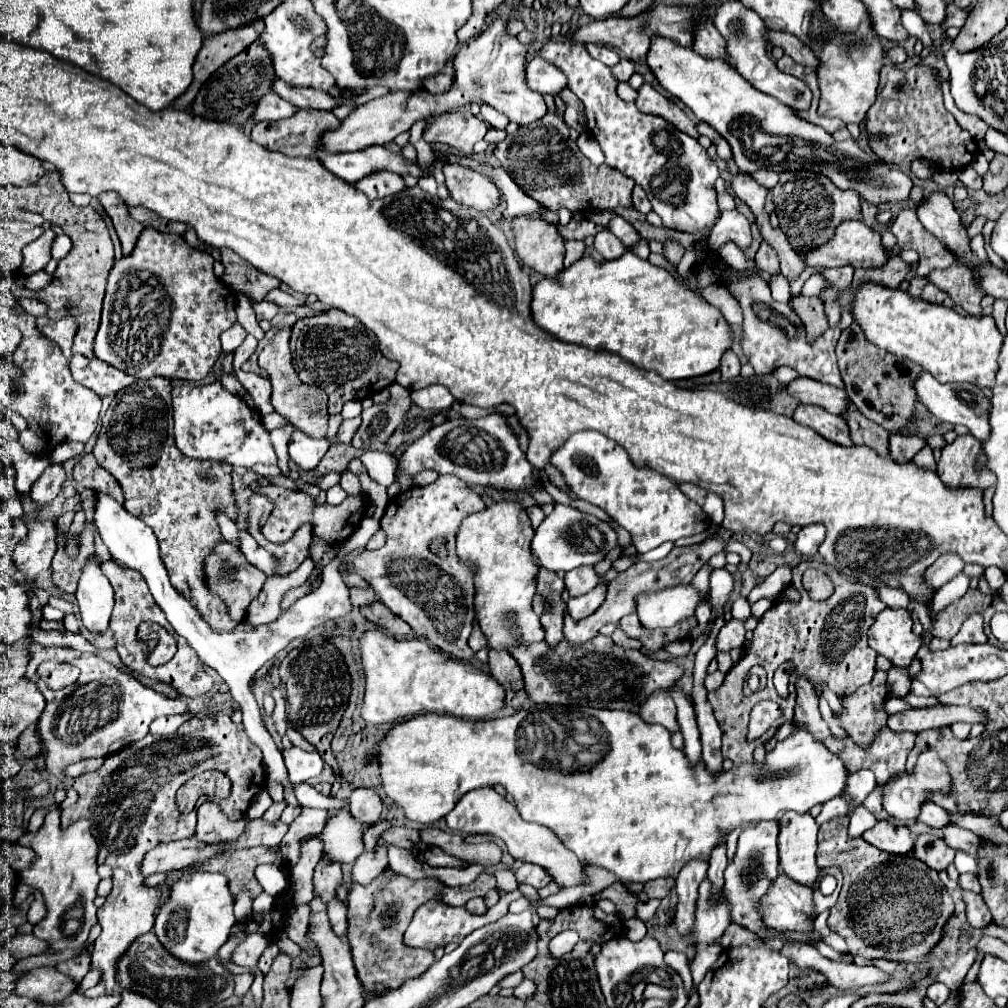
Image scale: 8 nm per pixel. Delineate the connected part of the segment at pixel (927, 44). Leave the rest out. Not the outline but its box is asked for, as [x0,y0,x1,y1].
[901,11,943,54]

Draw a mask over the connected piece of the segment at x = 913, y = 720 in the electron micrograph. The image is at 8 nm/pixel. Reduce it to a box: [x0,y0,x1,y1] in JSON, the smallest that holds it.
[887,705,983,733]

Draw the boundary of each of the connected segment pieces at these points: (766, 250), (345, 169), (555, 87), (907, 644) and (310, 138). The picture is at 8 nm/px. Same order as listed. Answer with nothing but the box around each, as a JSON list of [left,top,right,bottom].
[[755,241,779,275],[315,145,421,183],[527,55,567,95],[867,609,921,669],[251,109,341,157]]

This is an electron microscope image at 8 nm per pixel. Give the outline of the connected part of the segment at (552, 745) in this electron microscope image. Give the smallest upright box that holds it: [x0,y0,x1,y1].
[379,705,847,883]

